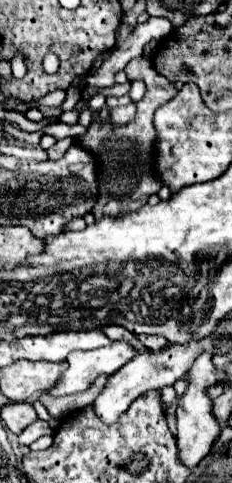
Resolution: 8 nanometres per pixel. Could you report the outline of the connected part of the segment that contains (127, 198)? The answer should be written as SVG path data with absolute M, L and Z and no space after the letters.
M138 57L138 59L130 61L124 71L129 80L144 81L148 87L144 99L138 101L136 121L130 121L130 123L120 125L120 127L110 125L108 107L104 107L100 111L100 119L96 123L92 123L84 135L76 137L76 141L82 147L98 153L98 157L102 161L100 197L98 197L98 205L94 207L96 219L100 219L104 213L114 215L114 217L120 217L124 213L132 213L132 211L144 207L148 203L148 199L152 195L156 195L160 189L160 181L152 173L152 145L154 145L154 137L156 137L156 131L152 125L152 115L160 105L164 105L166 101L170 101L176 95L176 89L166 77L156 73L150 59Z

